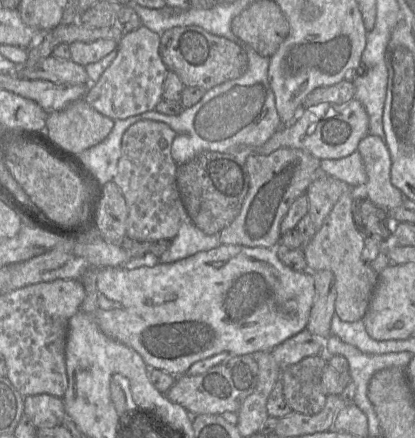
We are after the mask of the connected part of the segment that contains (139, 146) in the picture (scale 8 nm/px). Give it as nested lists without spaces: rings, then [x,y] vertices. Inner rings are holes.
[[[143,119],[132,124],[122,136],[121,157],[113,182],[119,186],[128,207],[127,236],[135,239],[158,241],[172,240],[181,225],[189,219],[177,182],[177,163],[171,154],[174,130],[164,122]]]

